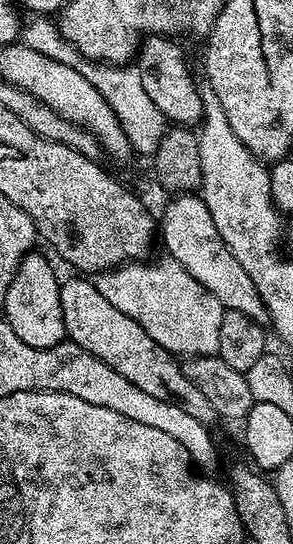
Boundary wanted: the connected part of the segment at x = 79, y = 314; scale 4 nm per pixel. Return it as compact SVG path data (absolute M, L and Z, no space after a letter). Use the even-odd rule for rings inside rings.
M82 275L74 276L78 277L70 277L67 281L65 278L60 285L60 311L64 315L67 338L112 367L112 371L124 375L124 379L140 387L140 391L153 395L155 399L173 401L175 405L184 407L192 419L200 419L208 427L213 426L216 414L212 403L208 403L200 387L188 379L185 368L170 352L160 347L160 343L156 343L156 339L152 339L152 335L148 335L148 331L144 331L136 319L128 319L124 311L112 307L112 303L100 295L93 280Z

